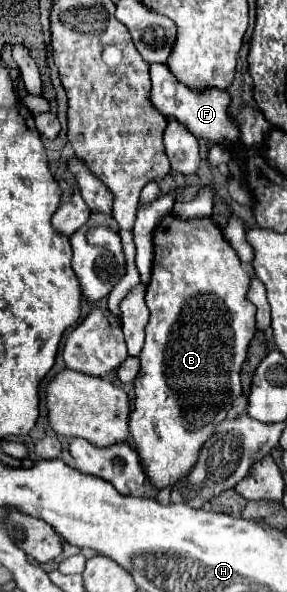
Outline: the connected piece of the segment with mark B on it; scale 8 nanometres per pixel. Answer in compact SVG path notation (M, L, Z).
M167 214L153 232L153 244L153 276L145 294L151 318L145 346L139 354L141 370L135 380L137 398L129 430L147 478L157 488L165 488L191 470L201 446L209 440L215 426L225 420L233 400L241 394L241 366L255 336L255 304L247 298L251 276L213 218L181 220L175 214Z

